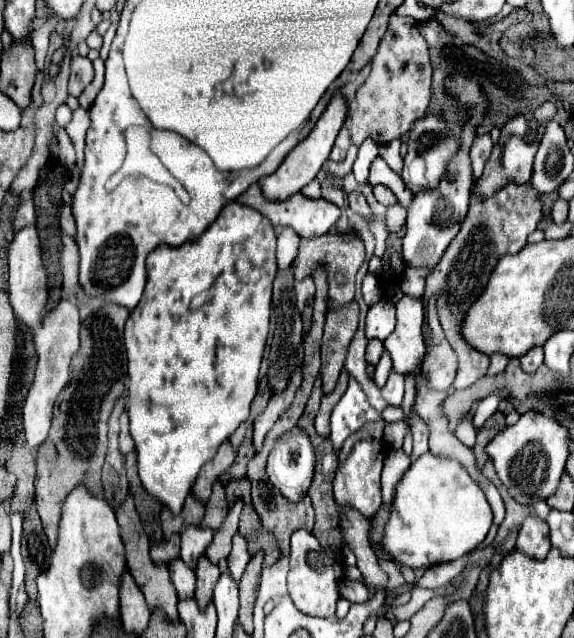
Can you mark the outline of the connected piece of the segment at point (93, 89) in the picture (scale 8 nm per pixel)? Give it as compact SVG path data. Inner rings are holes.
M97 58L93 62L93 66L95 66L95 78L93 78L92 82L83 90L78 98L79 104L83 108L90 108L92 106L99 90L101 90L101 86L103 86L103 72L105 72L103 60Z

